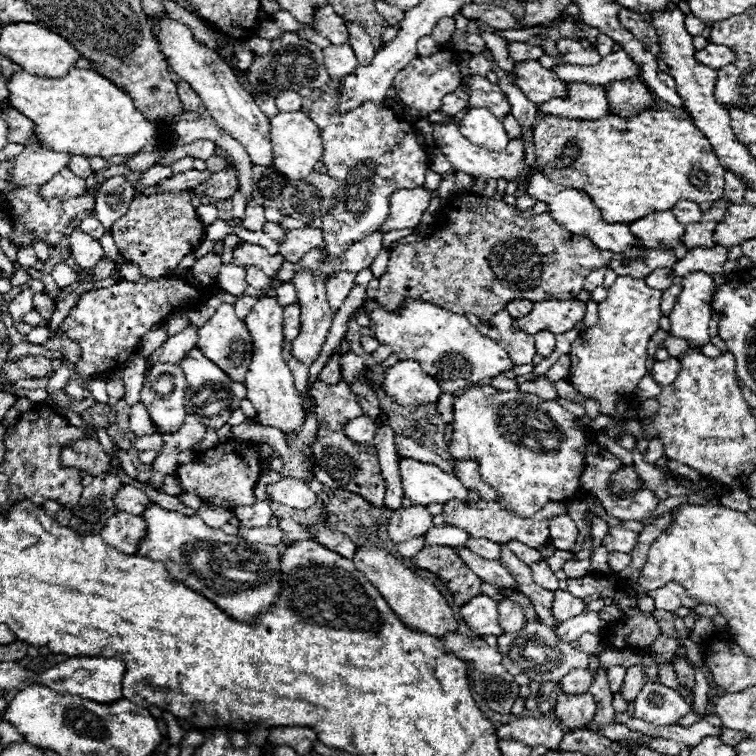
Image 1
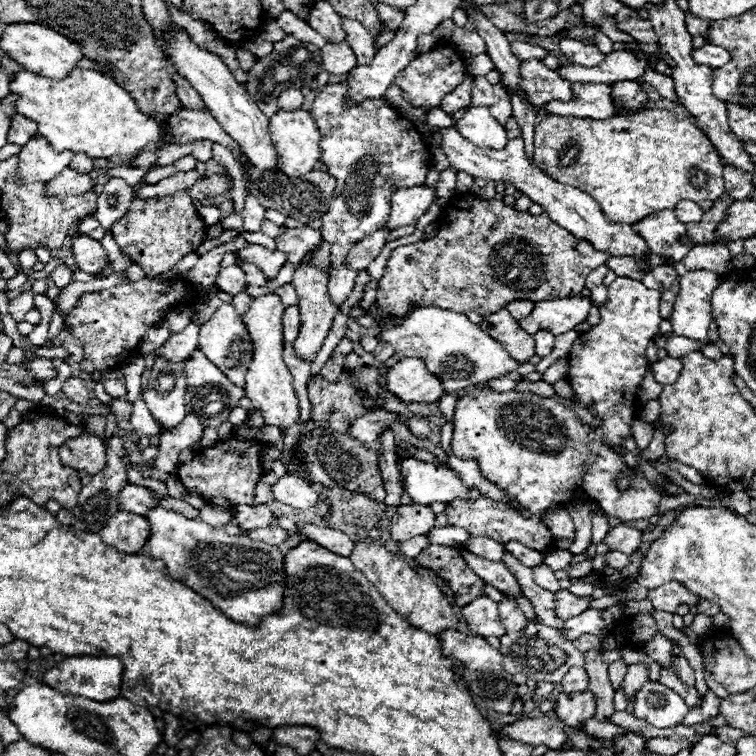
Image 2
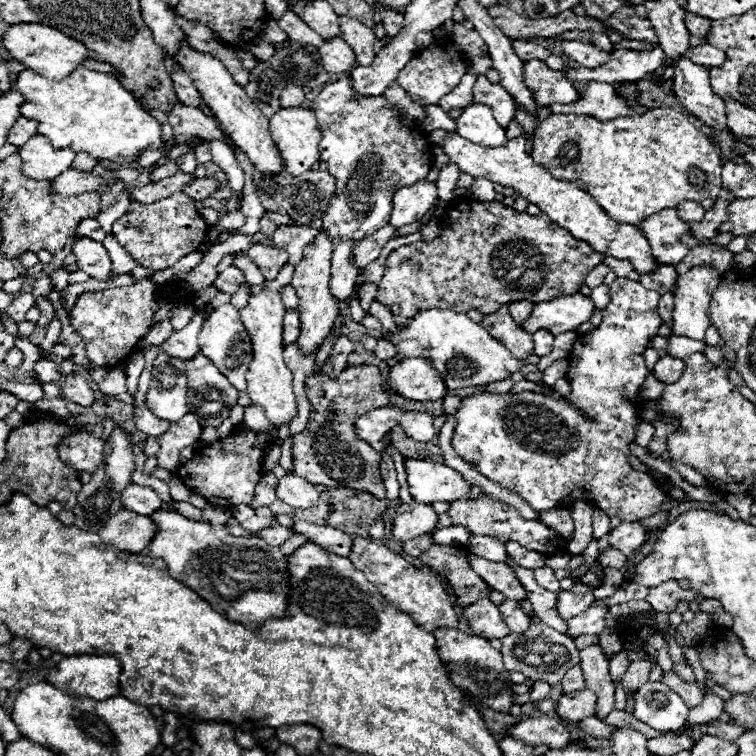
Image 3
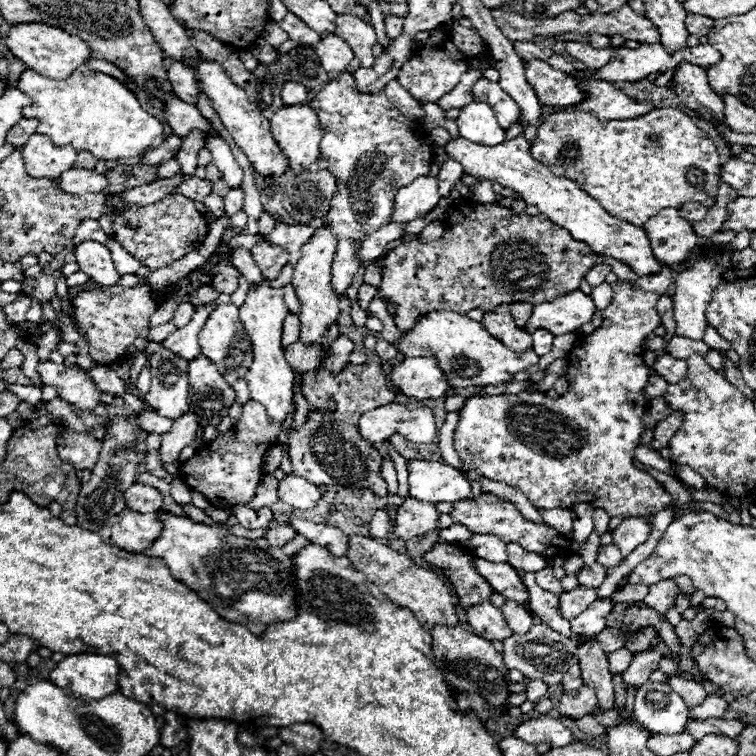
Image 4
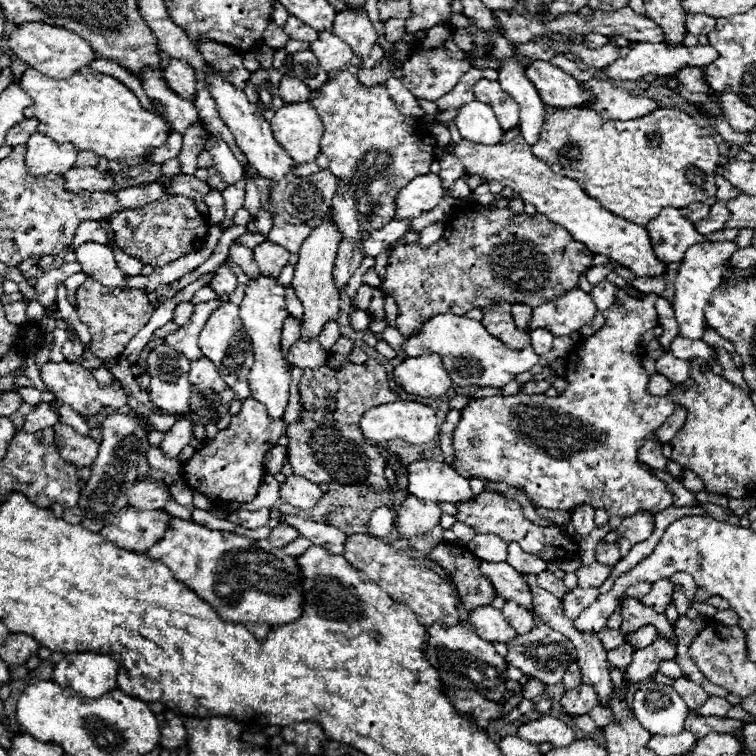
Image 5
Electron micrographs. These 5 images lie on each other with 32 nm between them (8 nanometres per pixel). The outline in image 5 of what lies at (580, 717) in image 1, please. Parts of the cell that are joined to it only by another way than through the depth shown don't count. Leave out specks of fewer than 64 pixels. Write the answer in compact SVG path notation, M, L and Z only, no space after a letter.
M580 684L578 688L564 692L564 696L560 698L560 704L562 704L562 710L570 716L584 716L594 706L598 706L598 696L594 688Z

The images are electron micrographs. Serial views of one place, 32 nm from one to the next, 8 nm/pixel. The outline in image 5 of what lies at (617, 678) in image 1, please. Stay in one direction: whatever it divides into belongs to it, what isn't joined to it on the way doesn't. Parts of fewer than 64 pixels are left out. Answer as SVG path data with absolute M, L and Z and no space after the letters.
M624 644L624 646L616 648L616 650L610 650L610 652L608 652L610 668L618 668L618 670L628 668L628 664L632 662L632 656L634 656L634 650L632 650L628 644Z

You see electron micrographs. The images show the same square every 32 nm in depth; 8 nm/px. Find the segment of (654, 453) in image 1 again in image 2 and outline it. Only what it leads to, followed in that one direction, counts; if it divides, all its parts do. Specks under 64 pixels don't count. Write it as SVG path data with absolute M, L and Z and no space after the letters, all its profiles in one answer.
M658 430L658 432L654 434L650 446L642 452L642 456L644 456L646 460L658 460L662 454L664 454L664 440L662 440L662 432Z

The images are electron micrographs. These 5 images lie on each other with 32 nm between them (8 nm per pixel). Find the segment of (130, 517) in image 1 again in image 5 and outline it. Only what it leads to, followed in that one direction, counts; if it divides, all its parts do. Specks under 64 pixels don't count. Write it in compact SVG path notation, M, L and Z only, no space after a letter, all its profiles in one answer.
M128 506L106 522L106 526L100 530L100 536L112 544L118 544L118 548L122 546L126 550L146 552L164 536L168 516L170 514L164 510L140 512Z

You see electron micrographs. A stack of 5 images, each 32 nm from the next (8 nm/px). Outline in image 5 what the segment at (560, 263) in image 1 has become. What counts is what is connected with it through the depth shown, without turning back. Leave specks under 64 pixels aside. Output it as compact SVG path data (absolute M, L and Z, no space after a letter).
M460 206L444 222L444 236L432 246L422 246L418 242L398 246L388 256L382 294L392 294L398 304L396 328L402 336L410 336L418 326L428 320L428 316L438 312L454 312L464 316L472 308L486 308L506 300L510 304L530 304L536 308L554 296L562 296L570 288L578 286L580 274L592 264L594 254L576 242L568 230L550 222L544 214L514 214L508 208L480 208L480 206Z

